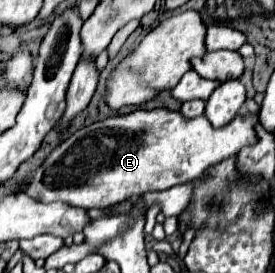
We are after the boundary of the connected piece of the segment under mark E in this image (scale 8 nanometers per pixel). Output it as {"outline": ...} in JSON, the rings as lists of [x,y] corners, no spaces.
{"outline":[[[137,109],[125,115],[113,115],[103,121],[81,127],[63,143],[59,143],[43,161],[43,165],[27,179],[25,191],[43,203],[63,201],[73,207],[83,209],[105,209],[125,199],[135,199],[147,191],[163,191],[173,185],[189,183],[203,175],[203,171],[219,165],[221,161],[237,155],[243,147],[255,145],[259,141],[255,125],[259,123],[259,113],[247,111],[245,115],[235,115],[227,125],[213,129],[205,115],[187,119],[179,111],[171,109]]]}

